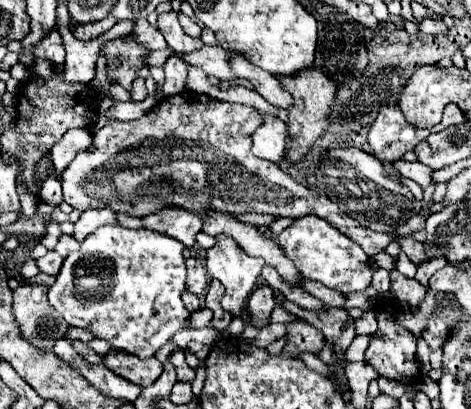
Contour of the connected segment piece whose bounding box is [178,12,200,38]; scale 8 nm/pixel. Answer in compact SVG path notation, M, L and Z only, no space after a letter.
M178 14L180 16L180 24L182 24L182 28L184 28L184 32L188 34L188 36L192 36L192 38L200 38L200 26L194 22L194 20L190 20L186 14Z

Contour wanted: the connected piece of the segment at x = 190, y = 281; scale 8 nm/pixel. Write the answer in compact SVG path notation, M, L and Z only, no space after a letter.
M188 268L188 278L186 278L186 288L196 294L196 296L204 296L206 288L208 288L208 278L206 278L206 270L204 268Z

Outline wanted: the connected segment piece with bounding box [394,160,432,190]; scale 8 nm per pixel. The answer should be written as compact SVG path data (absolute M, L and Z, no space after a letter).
M398 160L398 162L394 162L394 168L402 176L406 176L406 178L414 180L416 184L420 184L422 190L426 190L432 184L432 168L424 166L422 162L402 162L402 160Z

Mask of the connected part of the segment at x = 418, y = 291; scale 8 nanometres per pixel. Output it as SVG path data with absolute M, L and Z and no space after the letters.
M390 270L390 292L396 300L408 304L422 304L426 296L426 288L416 278L406 278L398 270Z

